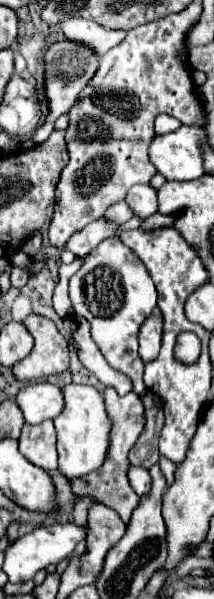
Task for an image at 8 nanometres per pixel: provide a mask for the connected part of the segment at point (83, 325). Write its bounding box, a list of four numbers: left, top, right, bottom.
[73,316,131,396]

